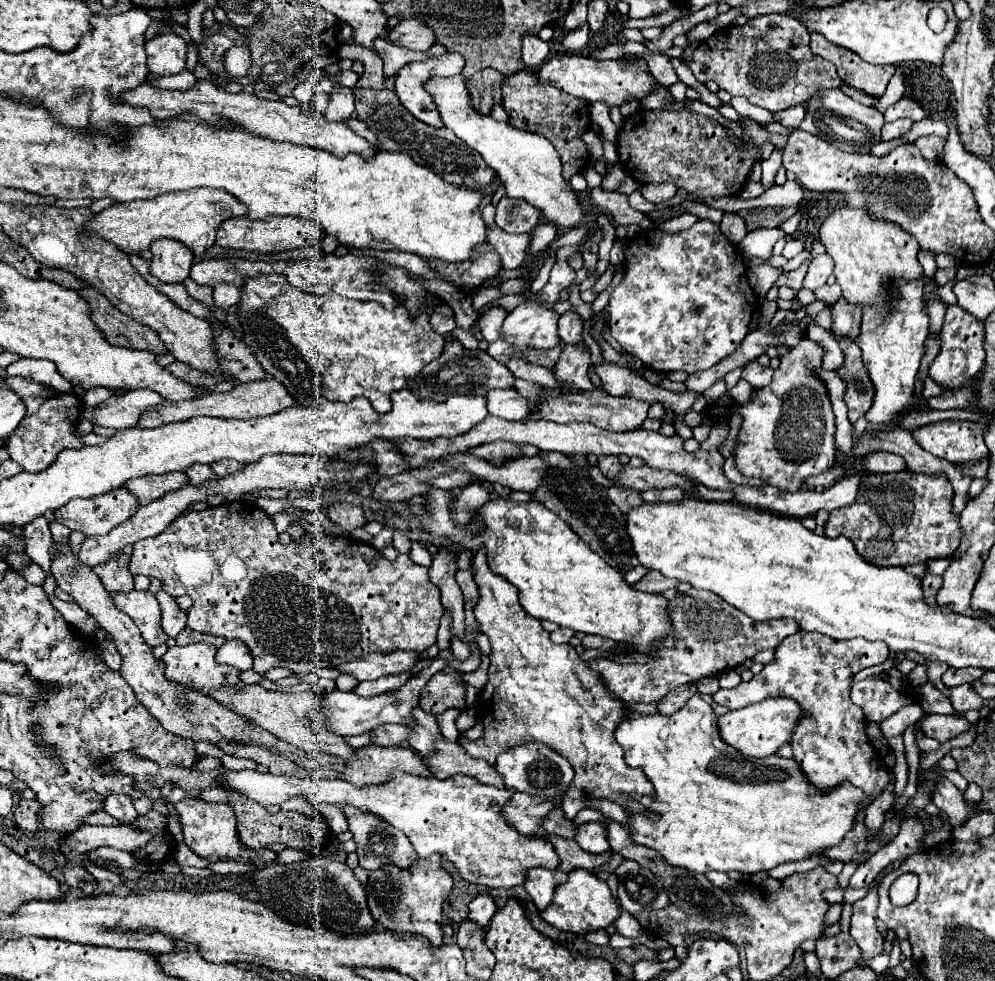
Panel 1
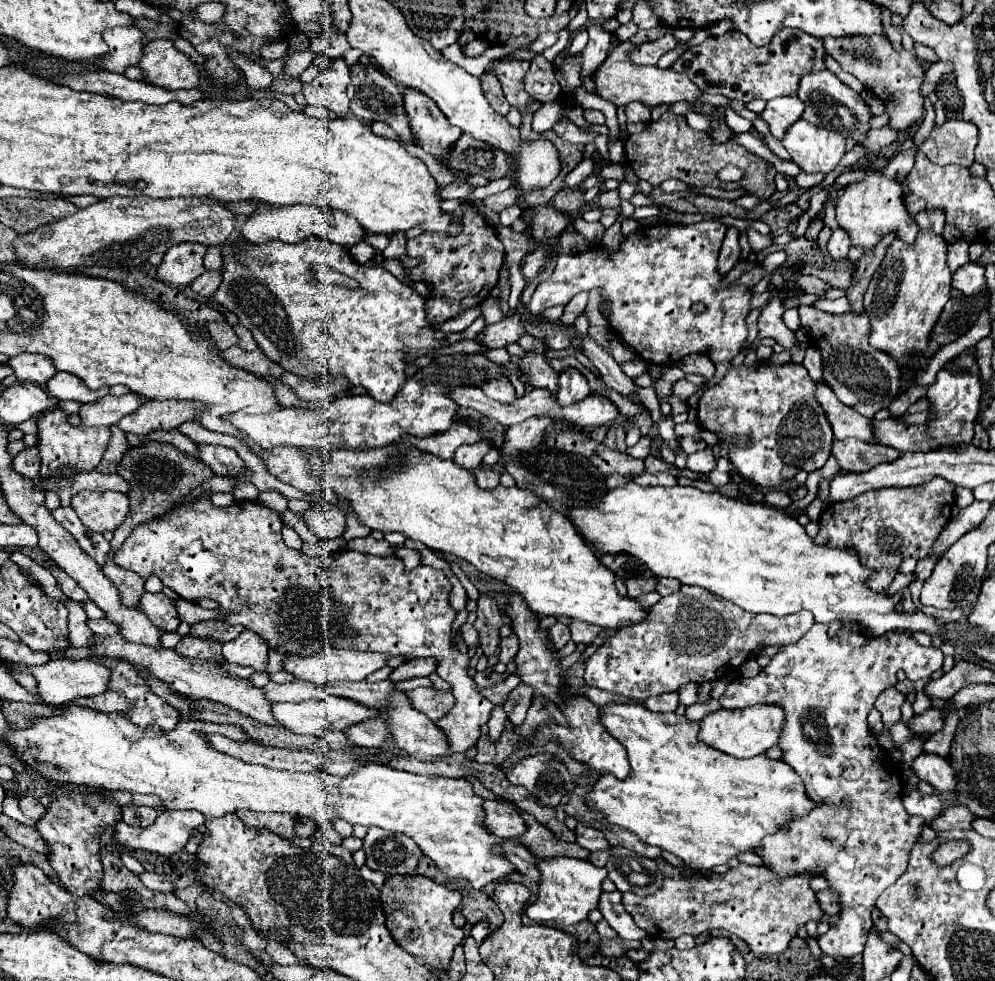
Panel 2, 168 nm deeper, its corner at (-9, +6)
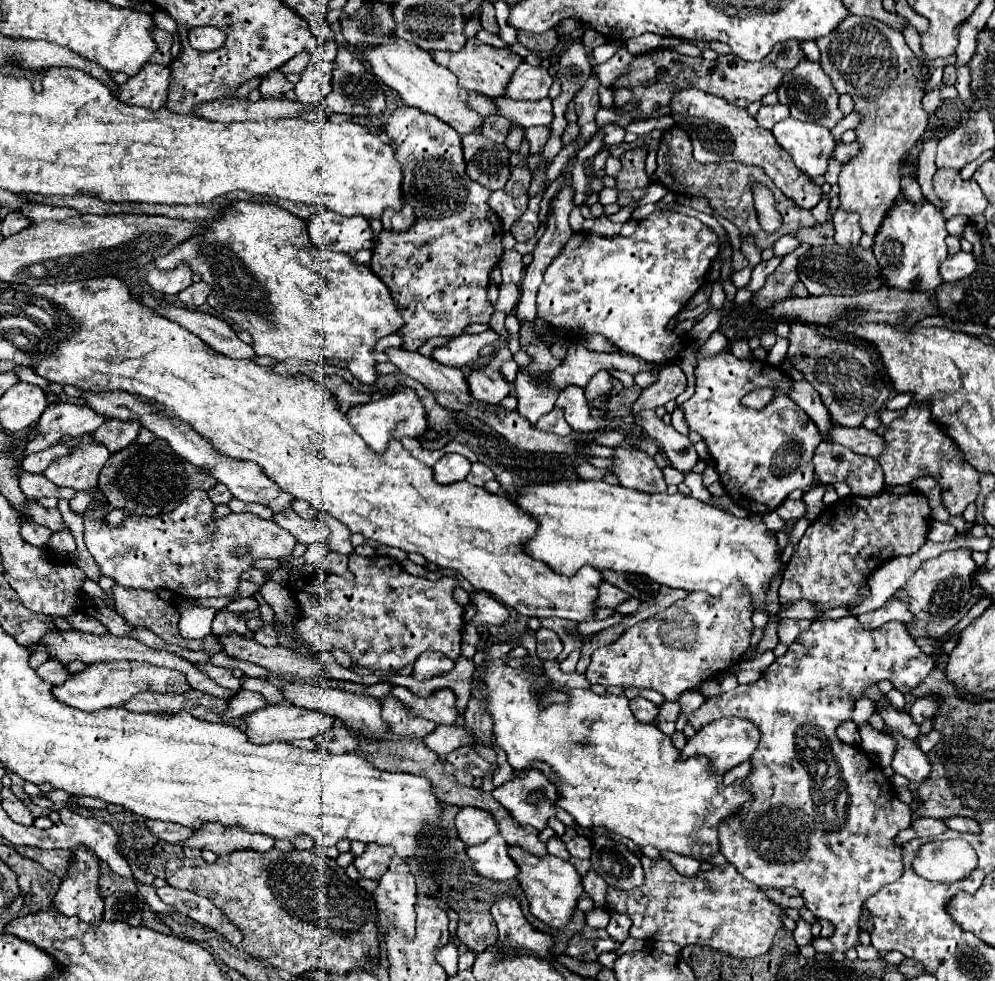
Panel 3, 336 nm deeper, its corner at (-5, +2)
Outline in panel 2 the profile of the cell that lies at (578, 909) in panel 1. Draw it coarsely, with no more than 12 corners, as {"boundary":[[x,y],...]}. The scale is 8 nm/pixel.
{"boundary":[[537,859],[531,921],[571,927],[607,877],[585,859]]}

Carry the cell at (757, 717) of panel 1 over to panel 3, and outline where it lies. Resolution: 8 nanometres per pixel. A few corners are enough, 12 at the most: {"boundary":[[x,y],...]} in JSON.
{"boundary":[[741,717],[701,727],[681,759],[705,755],[719,773],[751,759],[761,731]]}

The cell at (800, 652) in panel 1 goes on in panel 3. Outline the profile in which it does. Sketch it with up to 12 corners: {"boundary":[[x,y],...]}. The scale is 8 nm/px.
{"boundary":[[819,619],[689,715],[761,729],[721,853],[861,943],[913,821],[837,727],[933,667],[901,621]]}

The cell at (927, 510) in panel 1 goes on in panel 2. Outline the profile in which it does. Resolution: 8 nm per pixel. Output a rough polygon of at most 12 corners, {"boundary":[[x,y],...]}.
{"boundary":[[941,477],[829,503],[813,541],[855,549],[881,593],[951,517]]}

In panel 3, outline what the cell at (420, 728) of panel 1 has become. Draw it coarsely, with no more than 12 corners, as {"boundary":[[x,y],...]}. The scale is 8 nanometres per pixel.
{"boundary":[[237,691],[229,699],[225,721],[269,705],[259,693]]}

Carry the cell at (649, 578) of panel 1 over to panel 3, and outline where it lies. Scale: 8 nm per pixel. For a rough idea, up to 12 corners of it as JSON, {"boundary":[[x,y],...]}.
{"boundary":[[601,583],[599,607],[619,607],[631,599],[623,589]]}

